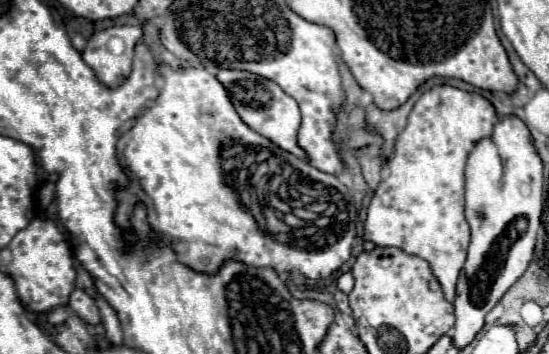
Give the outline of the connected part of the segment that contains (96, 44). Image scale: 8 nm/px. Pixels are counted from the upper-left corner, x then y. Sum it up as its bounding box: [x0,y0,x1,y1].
[82,25,140,87]

